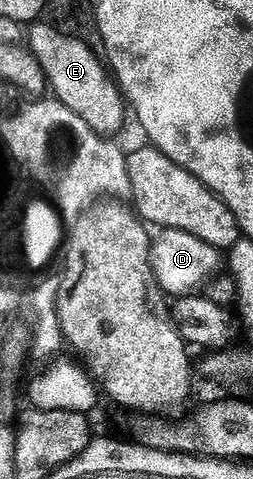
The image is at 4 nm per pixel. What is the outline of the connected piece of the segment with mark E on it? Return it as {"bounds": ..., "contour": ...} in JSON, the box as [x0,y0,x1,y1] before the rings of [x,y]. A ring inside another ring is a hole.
{"bounds":[27,22,127,137],"contour":[[[34,22],[28,28],[27,46],[43,69],[48,90],[54,91],[55,99],[81,117],[99,136],[113,137],[125,123],[127,103],[110,68],[103,62],[102,56],[98,52],[97,56],[83,40],[73,35],[61,35],[59,28],[45,22]]]}

